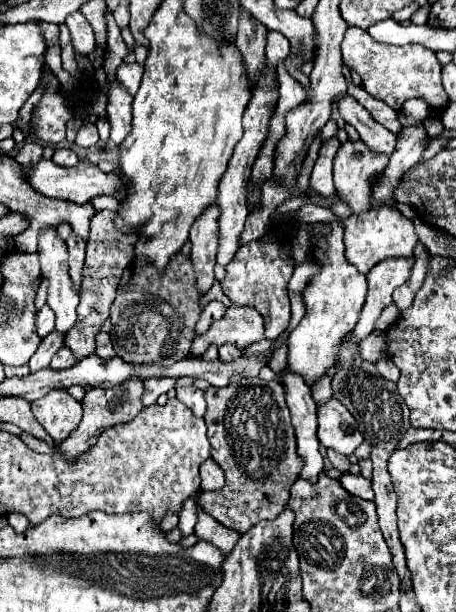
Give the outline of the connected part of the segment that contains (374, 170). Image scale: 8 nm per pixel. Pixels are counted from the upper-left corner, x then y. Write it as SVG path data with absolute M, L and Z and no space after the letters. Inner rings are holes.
M363 141L341 143L333 159L335 189L339 191L341 199L349 203L353 213L369 211L371 177L381 173L387 163L387 155L371 151Z

